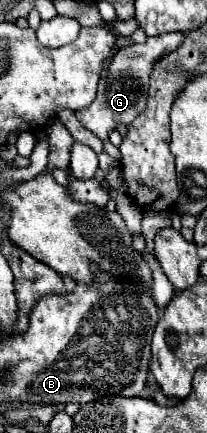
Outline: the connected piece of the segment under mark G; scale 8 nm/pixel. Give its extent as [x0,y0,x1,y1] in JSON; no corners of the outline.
[76,33,186,139]

